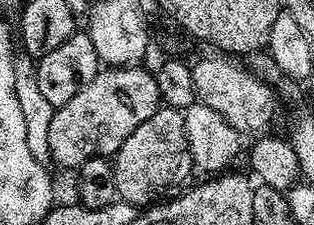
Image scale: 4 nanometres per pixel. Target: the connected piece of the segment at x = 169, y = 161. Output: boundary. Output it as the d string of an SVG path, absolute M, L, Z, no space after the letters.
M159 106L158 111L152 113L152 117L148 117L148 121L144 121L144 125L140 125L140 129L136 129L136 133L132 133L128 141L124 141L124 145L120 145L120 149L112 156L112 162L116 196L121 202L130 203L133 207L145 209L159 202L163 197L169 196L173 192L170 191L173 187L181 188L183 186L181 183L189 177L190 171L192 172L188 137L184 137L182 112L177 111L175 107Z

